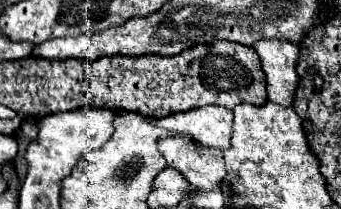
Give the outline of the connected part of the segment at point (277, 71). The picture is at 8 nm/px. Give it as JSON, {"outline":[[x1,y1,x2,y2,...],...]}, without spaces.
{"outline":[[257,40,253,44,261,58,261,70,267,78,267,96,281,106,293,104,293,86,297,86,297,54,299,46,289,40]]}

